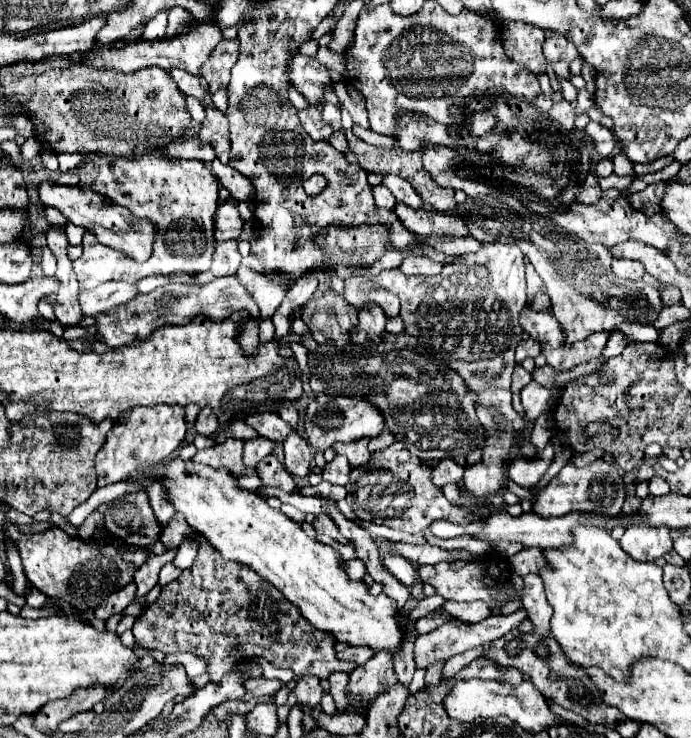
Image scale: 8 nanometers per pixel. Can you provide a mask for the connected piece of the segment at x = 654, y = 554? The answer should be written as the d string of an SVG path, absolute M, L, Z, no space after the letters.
M647 523L629 527L621 537L621 547L635 561L655 561L673 549L667 527L651 527Z

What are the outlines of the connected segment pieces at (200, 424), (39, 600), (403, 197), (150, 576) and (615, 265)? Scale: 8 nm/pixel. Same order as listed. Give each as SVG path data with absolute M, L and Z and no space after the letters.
M205 407L205 409L199 411L193 427L195 427L195 431L197 431L199 435L215 435L217 429L219 429L219 423L217 423L217 419L213 417L213 413L209 411L209 407Z
M33 587L27 589L27 595L25 595L27 605L31 605L31 607L41 607L41 605L45 603L45 599L47 599L47 597L45 597L41 591L37 591L37 589L33 589Z
M387 175L383 179L383 183L391 189L391 193L395 195L395 199L399 203L405 203L405 205L409 205L413 209L423 209L425 207L425 203L421 201L419 193L413 189L413 185L407 179L401 179L397 175Z
M167 551L163 555L153 555L133 577L133 583L137 585L137 591L135 591L135 601L143 599L155 585L157 585L157 577L159 577L159 571L165 563L171 563L173 557L175 557L177 551Z
M615 259L615 261L611 263L611 269L613 269L613 273L615 273L617 277L629 279L629 281L637 281L637 279L641 279L643 273L645 273L645 269L641 267L641 263L637 263L637 261L627 261L627 259Z

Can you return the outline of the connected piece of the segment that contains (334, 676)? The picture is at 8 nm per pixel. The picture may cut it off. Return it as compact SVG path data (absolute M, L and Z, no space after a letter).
M333 671L329 675L331 695L335 699L337 709L341 709L341 711L345 711L345 707L349 707L349 703L345 703L345 679L347 679L347 675L345 673L339 673L339 671Z

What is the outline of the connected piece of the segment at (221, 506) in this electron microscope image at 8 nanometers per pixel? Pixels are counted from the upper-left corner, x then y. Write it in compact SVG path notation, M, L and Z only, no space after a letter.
M175 457L165 465L155 467L153 471L143 471L143 475L163 477L167 481L167 499L175 505L175 511L183 513L189 527L207 537L207 541L223 555L223 559L251 567L257 575L261 575L273 587L277 587L313 627L331 633L339 643L347 643L351 647L367 647L373 653L385 651L395 657L395 653L403 651L407 629L399 623L401 611L395 605L395 601L387 593L371 595L369 585L363 579L351 579L347 575L345 559L333 547L323 545L317 539L309 537L299 523L285 517L279 509L271 509L261 495L239 489L229 471L213 469L209 465L191 461L185 463L179 457Z

